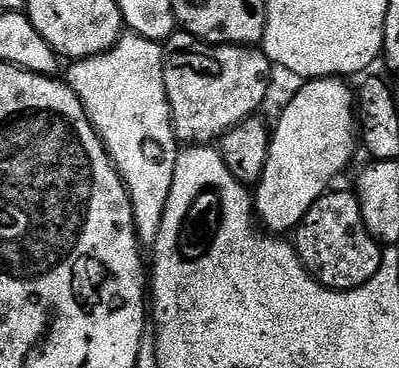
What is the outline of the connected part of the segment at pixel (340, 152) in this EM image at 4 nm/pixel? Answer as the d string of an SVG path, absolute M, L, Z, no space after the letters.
M339 77L304 82L275 127L273 123L265 169L253 191L255 214L268 232L294 232L305 213L350 165L355 147L357 151L357 95L343 83Z

